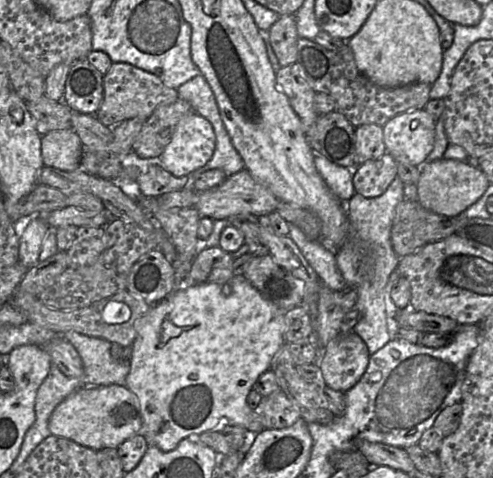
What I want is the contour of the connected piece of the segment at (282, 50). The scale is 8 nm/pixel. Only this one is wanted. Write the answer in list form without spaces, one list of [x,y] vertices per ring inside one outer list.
[[[295,15],[280,16],[270,28],[270,43],[281,67],[297,62],[297,42],[299,38]]]

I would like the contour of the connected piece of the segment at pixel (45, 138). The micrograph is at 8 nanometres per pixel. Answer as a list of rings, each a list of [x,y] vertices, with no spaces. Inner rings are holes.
[[[72,129],[55,130],[41,136],[41,155],[45,166],[71,172],[80,169],[84,146]]]

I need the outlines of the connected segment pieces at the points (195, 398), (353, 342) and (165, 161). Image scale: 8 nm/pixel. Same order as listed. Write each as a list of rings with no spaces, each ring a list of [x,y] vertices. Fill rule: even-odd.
[[[235,275],[224,285],[206,282],[187,284],[181,289],[175,289],[167,298],[151,306],[149,311],[135,322],[136,337],[132,344],[130,370],[127,375],[127,388],[138,398],[142,416],[142,428],[149,445],[156,446],[163,452],[174,450],[185,438],[194,439],[197,435],[214,430],[224,425],[238,425],[256,433],[264,430],[260,415],[247,404],[247,396],[258,377],[271,369],[274,356],[286,343],[285,312],[266,300],[259,291],[251,285],[244,275]]]
[[[355,332],[341,333],[328,343],[321,361],[325,385],[346,393],[365,373],[370,356],[367,345]]]
[[[196,112],[182,118],[171,141],[156,160],[176,177],[188,176],[206,165],[215,150],[215,133],[211,123]]]

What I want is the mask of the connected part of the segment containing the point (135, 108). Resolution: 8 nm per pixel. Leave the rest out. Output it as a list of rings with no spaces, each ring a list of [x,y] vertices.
[[[112,62],[103,75],[103,89],[103,101],[96,116],[107,127],[133,118],[146,121],[156,108],[179,99],[177,90],[166,86],[159,77],[124,62]]]

